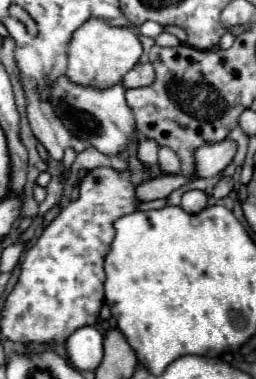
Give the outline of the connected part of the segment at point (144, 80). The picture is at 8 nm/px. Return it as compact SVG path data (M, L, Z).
M136 64L122 80L126 88L140 88L140 86L150 86L154 82L154 68L152 64Z

